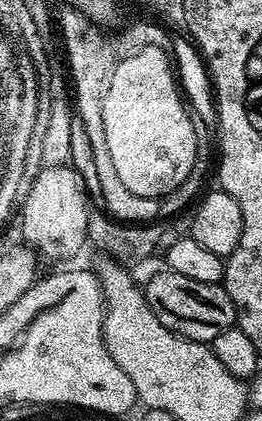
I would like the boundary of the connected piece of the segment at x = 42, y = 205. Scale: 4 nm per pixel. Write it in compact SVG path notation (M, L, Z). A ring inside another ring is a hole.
M46 165L31 179L34 180L30 188L28 183L20 203L24 219L20 228L21 238L43 260L72 258L82 246L87 246L86 226L92 212L89 206L86 207L86 187L82 184L81 173L73 171L70 165Z

